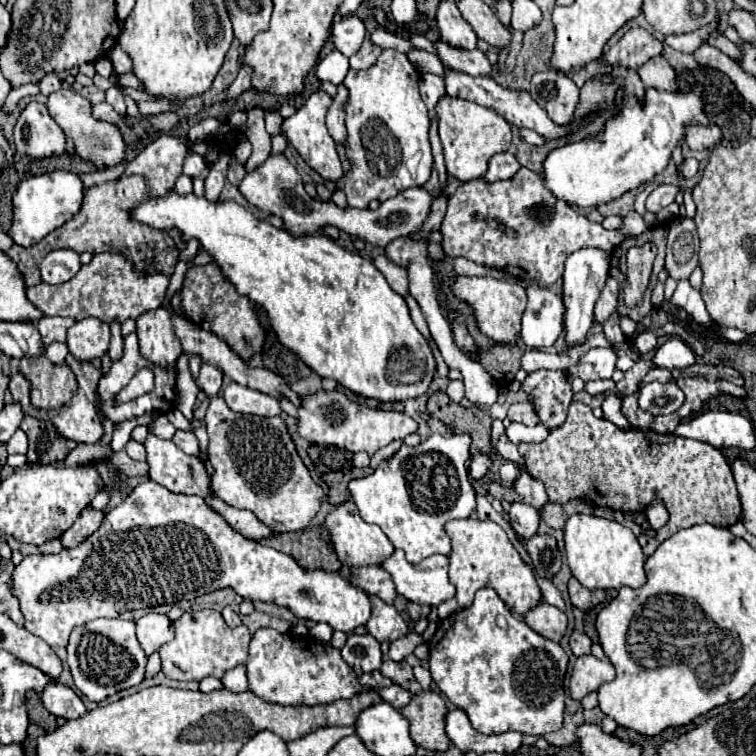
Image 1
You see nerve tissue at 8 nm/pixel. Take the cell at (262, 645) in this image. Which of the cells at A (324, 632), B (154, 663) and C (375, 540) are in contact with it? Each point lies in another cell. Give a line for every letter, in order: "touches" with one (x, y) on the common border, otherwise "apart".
A: touches (318, 641)
B: apart
C: apart

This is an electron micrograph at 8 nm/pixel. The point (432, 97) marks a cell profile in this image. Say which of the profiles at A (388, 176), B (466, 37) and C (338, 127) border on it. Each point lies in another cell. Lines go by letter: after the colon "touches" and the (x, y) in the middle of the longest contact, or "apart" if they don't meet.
A: touches (422, 97)
B: apart
C: apart

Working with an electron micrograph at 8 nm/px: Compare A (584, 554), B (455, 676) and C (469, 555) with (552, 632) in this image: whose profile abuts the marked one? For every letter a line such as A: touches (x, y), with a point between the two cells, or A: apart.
A: apart
B: touches (538, 632)
C: touches (532, 608)

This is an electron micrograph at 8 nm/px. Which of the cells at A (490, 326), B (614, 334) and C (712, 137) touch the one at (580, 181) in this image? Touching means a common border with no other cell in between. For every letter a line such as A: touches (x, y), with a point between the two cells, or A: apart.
A: apart
B: apart
C: touches (694, 124)

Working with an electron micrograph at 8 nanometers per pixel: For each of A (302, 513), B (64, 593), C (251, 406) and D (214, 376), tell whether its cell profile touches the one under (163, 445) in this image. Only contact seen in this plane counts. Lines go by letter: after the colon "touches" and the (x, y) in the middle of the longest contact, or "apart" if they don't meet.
A: touches (210, 485)
B: touches (172, 491)
C: apart
D: apart

